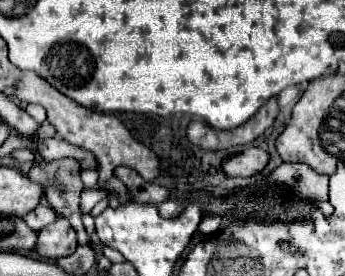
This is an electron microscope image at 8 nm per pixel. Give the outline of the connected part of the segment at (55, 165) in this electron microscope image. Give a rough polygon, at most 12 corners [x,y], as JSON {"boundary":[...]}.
{"boundary":[[72,158],[34,164],[32,182],[48,204],[86,232],[80,220],[82,180]]}

